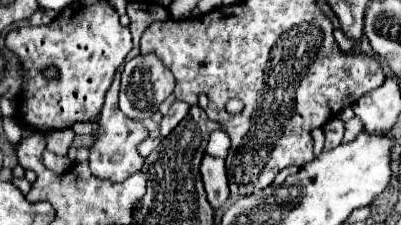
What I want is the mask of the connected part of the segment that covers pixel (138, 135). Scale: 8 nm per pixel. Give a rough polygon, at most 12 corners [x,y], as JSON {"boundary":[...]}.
{"boundary":[[121,71],[107,91],[91,173],[123,181],[141,171],[141,123],[117,105]]}

